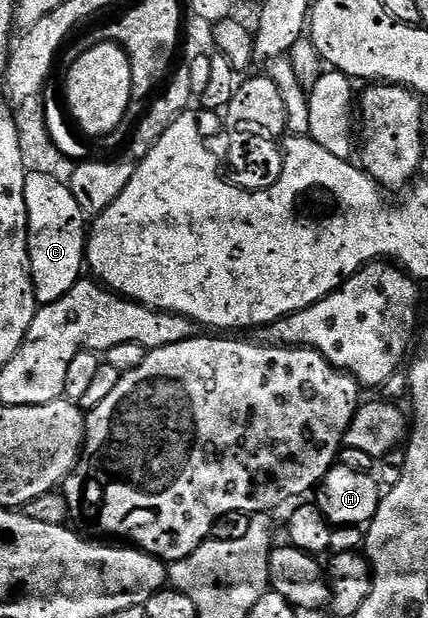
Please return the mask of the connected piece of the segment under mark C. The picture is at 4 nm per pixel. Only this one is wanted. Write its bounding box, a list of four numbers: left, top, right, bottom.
[25,172,87,306]

